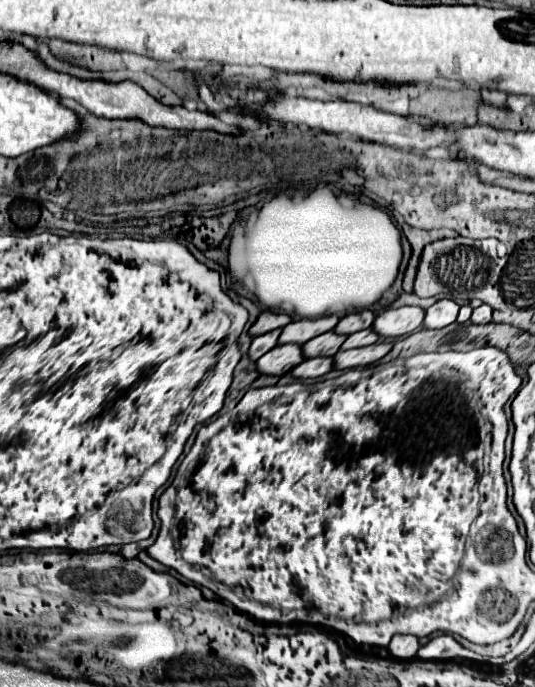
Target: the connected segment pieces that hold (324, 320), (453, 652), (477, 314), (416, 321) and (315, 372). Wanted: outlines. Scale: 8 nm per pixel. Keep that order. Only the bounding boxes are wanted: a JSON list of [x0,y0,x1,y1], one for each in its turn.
[[279,315,339,345],[417,635,465,661],[471,305,493,325],[373,307,425,337],[291,357,335,379]]

